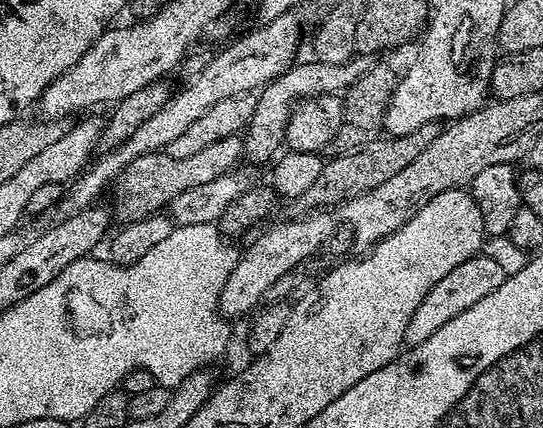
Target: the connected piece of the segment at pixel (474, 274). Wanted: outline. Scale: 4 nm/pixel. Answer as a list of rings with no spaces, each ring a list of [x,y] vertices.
[[[483,254],[468,258],[468,262],[460,262],[456,270],[448,270],[448,274],[444,274],[444,278],[440,278],[440,282],[436,282],[428,294],[424,294],[420,306],[416,306],[416,314],[412,314],[408,322],[408,330],[404,330],[403,345],[413,346],[432,338],[432,334],[436,334],[444,322],[452,322],[452,318],[456,318],[456,314],[464,314],[468,306],[476,306],[480,298],[488,298],[492,290],[500,290],[506,278],[499,263]]]

